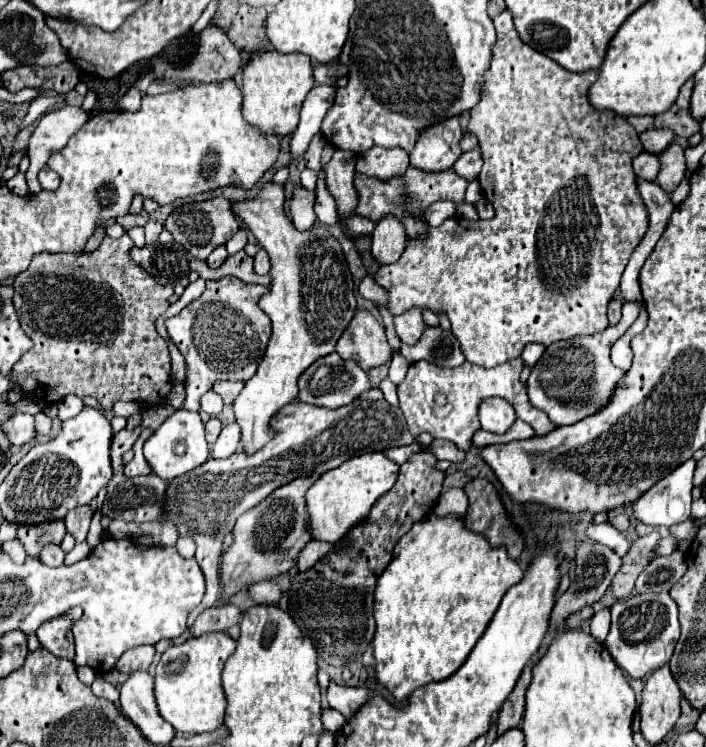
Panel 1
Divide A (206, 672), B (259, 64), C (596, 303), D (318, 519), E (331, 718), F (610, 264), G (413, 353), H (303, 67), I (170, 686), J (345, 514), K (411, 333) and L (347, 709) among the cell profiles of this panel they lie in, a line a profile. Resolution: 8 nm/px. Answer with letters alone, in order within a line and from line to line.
A I
B H
C F
D J
E
G
K
L

